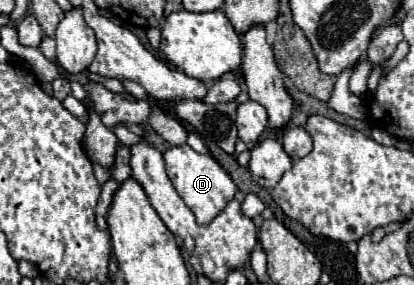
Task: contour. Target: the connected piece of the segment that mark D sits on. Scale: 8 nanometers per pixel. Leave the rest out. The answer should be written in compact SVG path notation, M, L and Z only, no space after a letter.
M187 144L169 148L163 154L163 158L165 158L167 176L171 178L175 190L179 192L179 196L183 198L183 202L187 204L187 208L195 214L197 224L209 224L227 206L227 202L233 200L233 196L237 192L237 186L233 184L231 176L217 164L215 158L197 154Z

